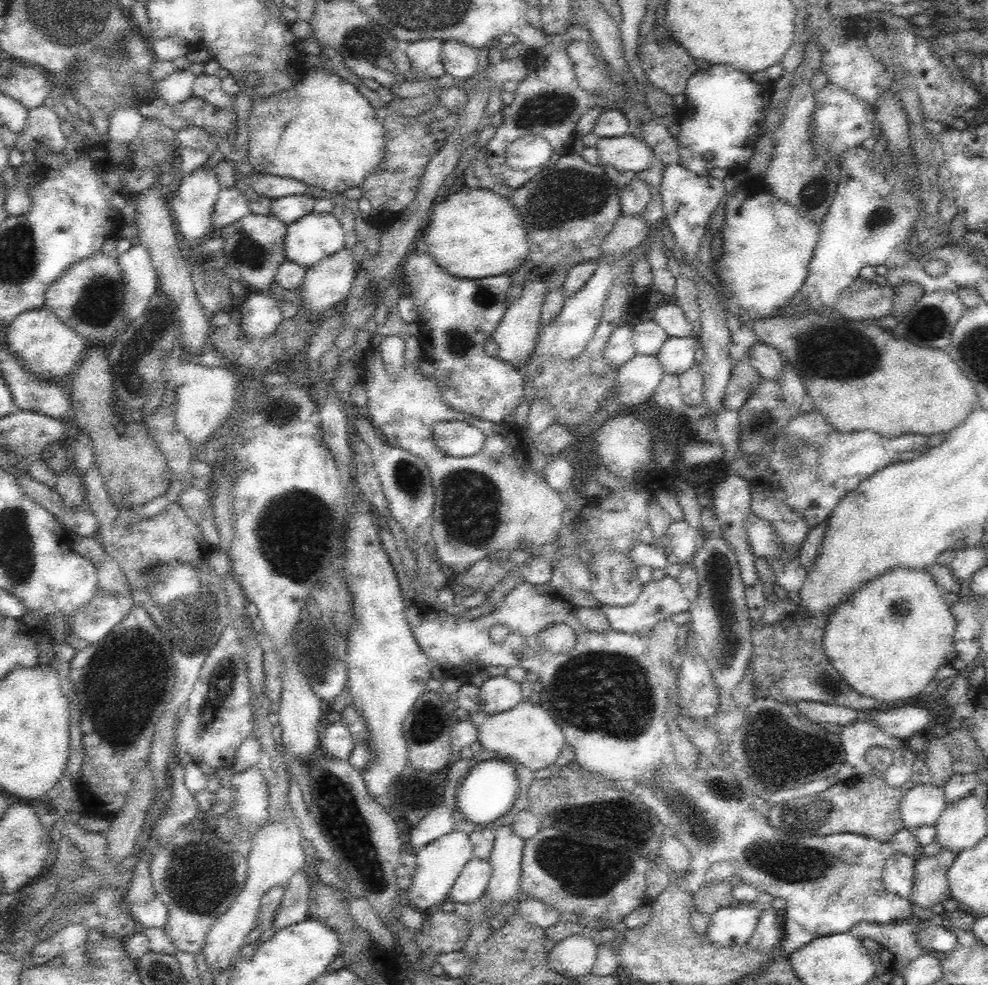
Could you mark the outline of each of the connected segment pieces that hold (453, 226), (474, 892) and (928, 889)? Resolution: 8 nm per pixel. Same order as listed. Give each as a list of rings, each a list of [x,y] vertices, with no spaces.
[[[464,186],[431,208],[421,236],[440,269],[458,279],[489,278],[516,271],[528,258],[529,244],[522,220],[504,196],[482,187]]]
[[[472,857],[456,877],[448,900],[455,904],[477,902],[486,892],[490,874],[491,866],[487,860]]]
[[[942,848],[936,856],[917,857],[913,870],[914,888],[910,903],[932,908],[945,900],[949,892],[947,874],[958,852]]]

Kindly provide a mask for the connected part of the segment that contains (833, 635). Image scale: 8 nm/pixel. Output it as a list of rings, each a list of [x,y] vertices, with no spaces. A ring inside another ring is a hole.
[[[894,568],[870,580],[868,584],[862,586],[852,598],[842,602],[828,616],[821,645],[834,670],[860,696],[872,697],[878,702],[916,698],[935,678],[938,668],[946,664],[953,655],[956,621],[951,613],[951,606],[944,601],[945,591],[936,584],[930,569],[926,568],[922,570]]]

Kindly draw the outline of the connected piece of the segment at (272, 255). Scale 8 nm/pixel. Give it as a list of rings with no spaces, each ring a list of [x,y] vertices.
[[[251,212],[244,218],[224,226],[220,231],[220,238],[224,240],[224,252],[228,264],[232,264],[248,286],[258,288],[260,293],[270,293],[275,283],[275,276],[281,264],[286,261],[283,254],[284,236],[287,234],[287,225],[271,215],[255,215]]]

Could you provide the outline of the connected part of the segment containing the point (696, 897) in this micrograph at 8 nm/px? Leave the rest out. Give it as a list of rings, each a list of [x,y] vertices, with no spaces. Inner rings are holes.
[[[723,881],[718,885],[700,888],[693,895],[693,906],[700,914],[714,914],[719,908],[732,907],[737,905],[737,901],[732,896],[734,886],[729,882]]]

